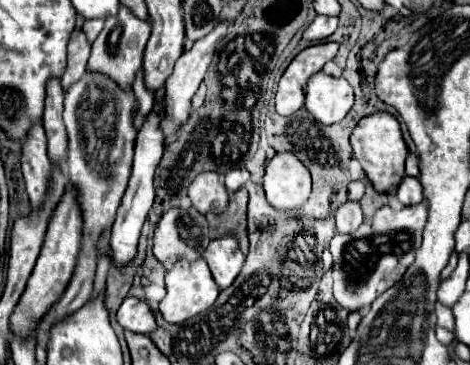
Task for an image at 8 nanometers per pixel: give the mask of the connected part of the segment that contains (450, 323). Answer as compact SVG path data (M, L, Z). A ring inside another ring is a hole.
M440 301L436 303L436 315L438 315L438 325L452 331L454 329L454 317L452 317L452 309L442 305Z

